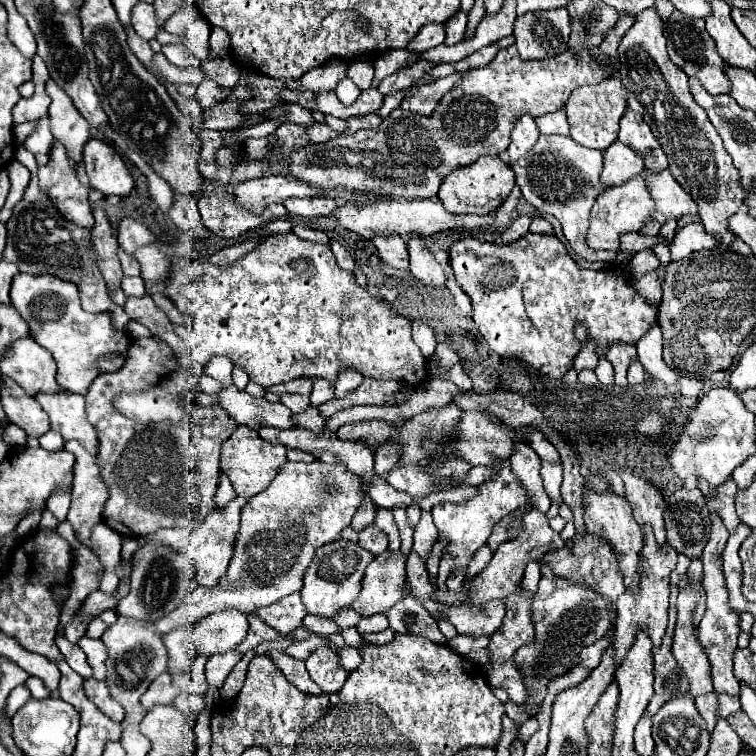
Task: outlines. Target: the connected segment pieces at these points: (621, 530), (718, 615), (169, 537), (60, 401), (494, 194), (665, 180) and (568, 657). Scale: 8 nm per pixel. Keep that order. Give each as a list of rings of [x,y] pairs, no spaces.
[[[584,483],[584,521],[586,521],[586,531],[594,533],[594,535],[602,535],[604,539],[608,539],[614,545],[614,551],[618,553],[618,565],[620,571],[624,575],[624,585],[634,585],[634,573],[638,569],[638,551],[642,549],[642,531],[638,527],[638,523],[632,517],[632,509],[626,501],[626,497],[620,497],[612,491],[604,491],[604,493],[594,493],[588,483]]]
[[[712,513],[712,531],[710,531],[710,539],[702,551],[702,561],[704,561],[704,571],[702,571],[702,585],[706,589],[708,601],[706,601],[706,613],[700,621],[700,641],[704,645],[704,651],[710,659],[710,667],[712,667],[712,681],[714,681],[714,691],[718,693],[726,693],[732,697],[740,695],[740,681],[734,677],[732,673],[732,655],[736,651],[736,639],[740,635],[740,627],[738,627],[738,613],[730,611],[730,607],[726,605],[726,585],[722,585],[722,545],[726,545],[726,537],[728,537],[728,529],[724,527],[722,519],[718,513]]]
[[[236,497],[224,507],[216,507],[196,529],[160,529],[154,535],[150,535],[148,541],[160,541],[166,547],[178,549],[186,557],[194,559],[196,563],[196,579],[202,587],[214,587],[218,579],[226,573],[228,561],[234,555],[234,545],[236,545],[236,535],[240,529],[240,513],[246,507],[248,499]]]
[[[38,393],[36,401],[50,417],[50,427],[58,431],[64,441],[76,439],[80,441],[90,453],[98,451],[96,431],[86,417],[86,401],[82,395],[76,393]]]
[[[480,157],[472,165],[464,165],[462,169],[456,169],[454,173],[446,175],[440,185],[438,197],[448,213],[486,215],[498,209],[506,201],[514,185],[516,185],[516,173],[508,163],[504,163],[500,157]]]
[[[660,173],[658,177],[648,179],[650,195],[656,203],[654,219],[662,225],[670,219],[682,219],[684,215],[698,215],[698,207],[690,199],[690,195],[674,181],[672,173]]]
[[[542,563],[540,567],[542,567],[540,587],[534,595],[536,641],[532,645],[520,647],[514,653],[514,659],[522,669],[524,683],[528,689],[528,701],[524,705],[530,707],[532,715],[536,715],[540,709],[540,703],[546,695],[546,683],[566,673],[572,659],[580,655],[580,649],[602,639],[602,635],[606,635],[614,619],[610,605],[612,601],[608,597],[600,595],[594,589],[586,588],[582,583],[571,583],[562,577],[554,577],[552,569],[546,563]]]

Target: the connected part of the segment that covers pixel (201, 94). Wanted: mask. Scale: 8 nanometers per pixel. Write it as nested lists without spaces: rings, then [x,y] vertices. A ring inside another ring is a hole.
[[[206,79],[204,85],[198,85],[196,99],[198,99],[198,103],[200,103],[204,109],[206,109],[206,107],[212,109],[214,105],[218,105],[218,103],[222,103],[222,101],[228,101],[230,95],[232,95],[232,91],[234,91],[234,87],[232,87],[232,89],[230,89],[230,87],[222,87],[222,85],[218,85],[218,83]]]

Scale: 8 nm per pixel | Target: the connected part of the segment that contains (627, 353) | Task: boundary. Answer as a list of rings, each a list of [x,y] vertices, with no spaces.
[[[612,343],[602,357],[606,357],[614,365],[616,385],[620,385],[620,387],[628,385],[628,381],[626,381],[626,369],[628,369],[630,361],[636,357],[636,347],[628,345],[628,343]]]

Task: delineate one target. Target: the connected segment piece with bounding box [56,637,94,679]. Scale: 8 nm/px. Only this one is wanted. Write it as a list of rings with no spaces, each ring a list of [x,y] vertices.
[[[58,637],[58,639],[56,639],[56,645],[58,645],[60,653],[64,655],[64,659],[68,661],[68,665],[70,665],[78,675],[82,675],[84,679],[94,677],[94,673],[92,673],[88,661],[86,661],[86,655],[84,655],[84,651],[82,651],[78,645],[72,645],[70,641],[66,641],[66,637]]]

